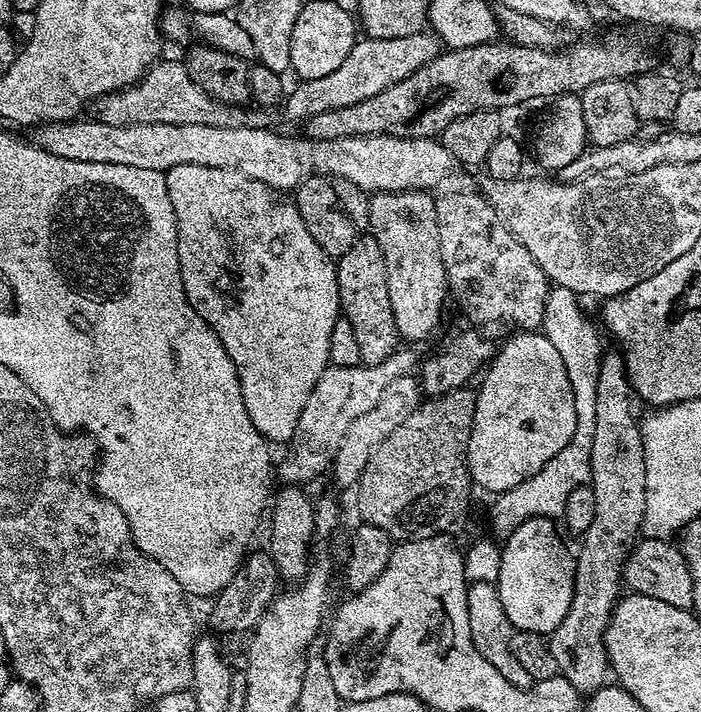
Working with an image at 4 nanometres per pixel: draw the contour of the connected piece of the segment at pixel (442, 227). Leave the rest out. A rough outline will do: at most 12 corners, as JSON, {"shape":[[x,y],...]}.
{"shape":[[476,190],[436,200],[469,325],[539,329],[549,278]]}

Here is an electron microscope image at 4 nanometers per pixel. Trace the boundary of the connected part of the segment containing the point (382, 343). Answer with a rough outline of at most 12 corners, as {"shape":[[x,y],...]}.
{"shape":[[360,234],[336,260],[342,316],[375,366],[398,350],[386,258]]}

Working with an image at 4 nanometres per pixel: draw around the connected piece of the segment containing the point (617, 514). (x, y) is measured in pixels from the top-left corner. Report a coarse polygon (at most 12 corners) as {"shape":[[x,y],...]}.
{"shape":[[618,348],[601,355],[570,610],[548,638],[582,694],[643,529],[645,446]]}

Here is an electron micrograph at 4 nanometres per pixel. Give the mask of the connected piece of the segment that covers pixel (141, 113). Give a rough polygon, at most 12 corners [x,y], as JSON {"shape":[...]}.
{"shape":[[179,59],[94,101],[106,126],[170,122],[267,128],[269,113],[223,104]]}

